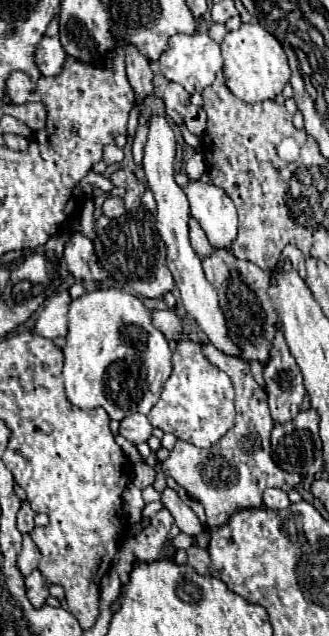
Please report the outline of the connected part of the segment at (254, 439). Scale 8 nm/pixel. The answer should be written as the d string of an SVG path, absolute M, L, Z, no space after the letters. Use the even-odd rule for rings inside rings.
M211 343L203 345L205 357L217 365L221 371L225 371L235 387L235 427L229 429L219 443L215 443L209 449L199 449L187 441L177 441L173 451L169 453L169 459L163 463L163 471L171 475L187 493L189 497L197 499L207 513L209 527L221 527L227 523L227 519L241 511L261 505L261 493L267 487L277 487L283 491L291 491L301 477L297 473L285 473L281 471L273 459L271 459L271 445L269 437L275 427L269 407L267 407L267 393L265 389L251 377L249 363L227 357L221 351L217 351Z

